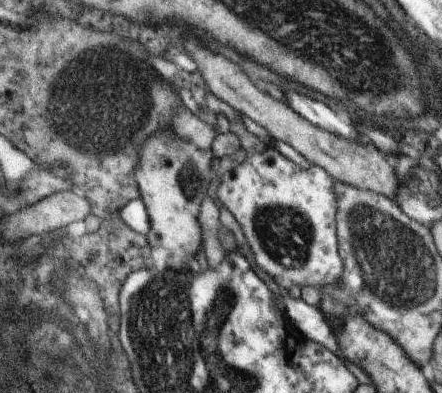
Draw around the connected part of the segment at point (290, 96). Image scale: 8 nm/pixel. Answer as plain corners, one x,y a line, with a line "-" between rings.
294,90
282,91
284,95
284,102
295,112
297,115
303,117
318,128
327,130
335,135
355,140
367,144
367,141
358,135
358,132
353,125
342,123
328,106
321,101
316,101
300,95

